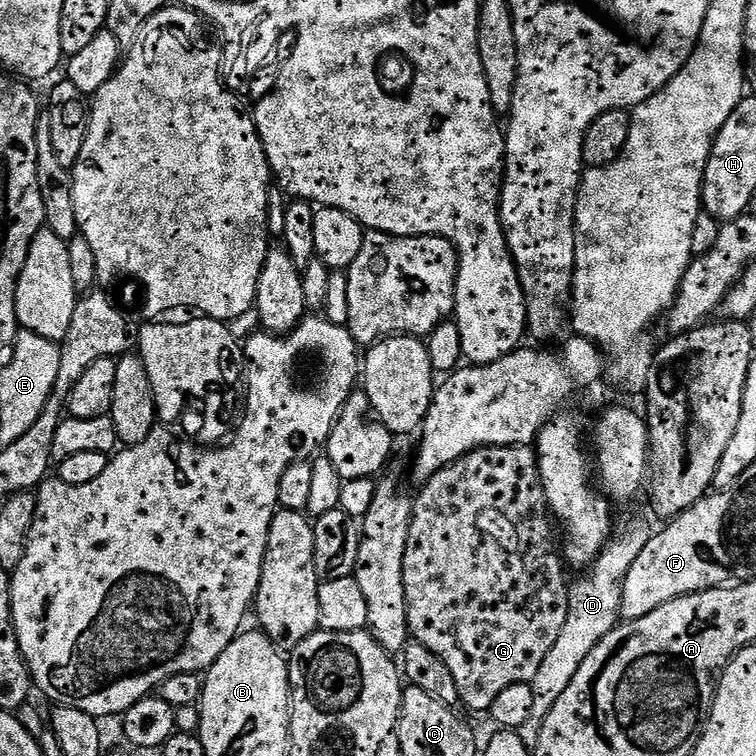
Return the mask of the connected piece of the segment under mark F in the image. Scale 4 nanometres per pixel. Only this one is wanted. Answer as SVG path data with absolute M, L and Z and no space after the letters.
M732 488L704 496L680 516L671 517L657 536L649 535L646 547L642 549L642 554L638 554L638 558L634 558L634 566L630 566L630 574L626 574L626 582L622 586L620 614L625 621L646 618L646 614L658 610L658 606L666 602L674 602L674 598L700 592L700 520L732 520Z

